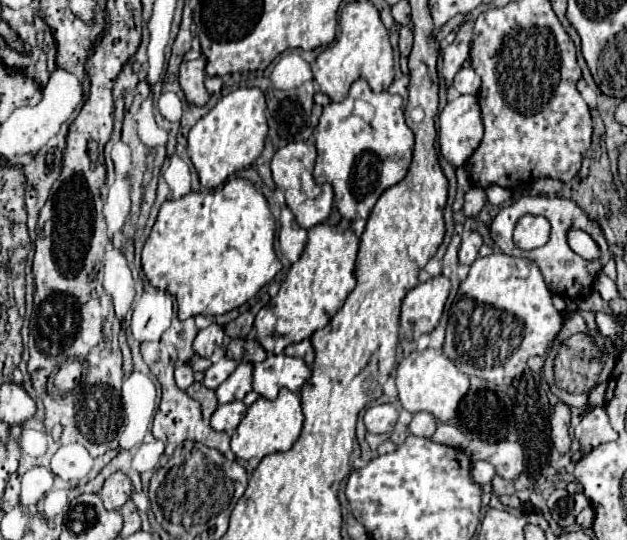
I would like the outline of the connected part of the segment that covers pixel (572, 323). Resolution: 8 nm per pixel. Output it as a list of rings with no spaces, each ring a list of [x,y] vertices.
[[[565,311],[565,320],[563,326],[556,336],[559,343],[564,342],[570,336],[577,333],[588,333],[585,320],[578,314],[578,311]]]

